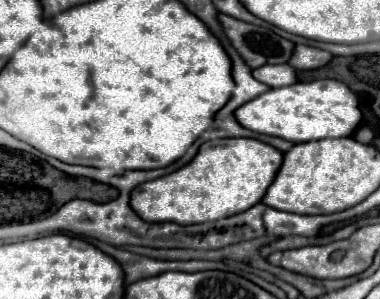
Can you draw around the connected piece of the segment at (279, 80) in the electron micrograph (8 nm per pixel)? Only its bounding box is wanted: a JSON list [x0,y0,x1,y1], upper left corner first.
[252,64,296,88]

